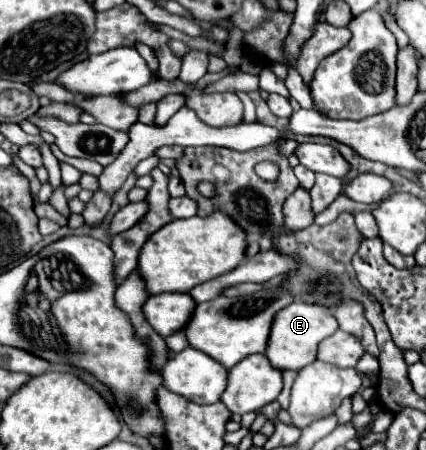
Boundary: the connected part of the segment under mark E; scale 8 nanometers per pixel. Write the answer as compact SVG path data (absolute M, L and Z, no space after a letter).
M292 303L284 307L272 323L272 333L266 347L266 357L272 361L276 369L294 369L300 371L308 363L316 361L318 343L330 337L338 329L336 317L326 307L316 307L310 303Z

